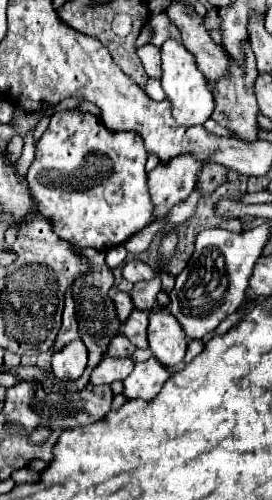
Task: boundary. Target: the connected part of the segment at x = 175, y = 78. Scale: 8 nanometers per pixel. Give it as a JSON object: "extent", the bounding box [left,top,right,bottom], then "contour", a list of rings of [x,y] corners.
{"extent":[162,40,214,128],"contour":[[[176,40],[162,44],[162,90],[172,104],[174,120],[184,128],[204,124],[214,110],[214,96],[204,74],[196,68],[194,56]]]}

